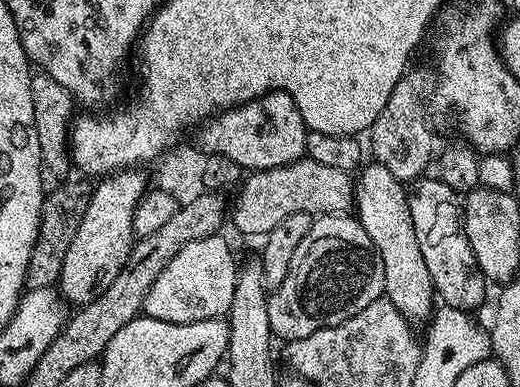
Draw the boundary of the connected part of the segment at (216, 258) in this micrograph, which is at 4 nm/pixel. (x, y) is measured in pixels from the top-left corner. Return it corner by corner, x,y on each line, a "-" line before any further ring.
216,234
183,245
183,249
167,261
163,273
155,277
155,283
145,298
144,314
172,323
194,323
228,316
231,297
235,297
239,263
233,260
228,241
221,238

